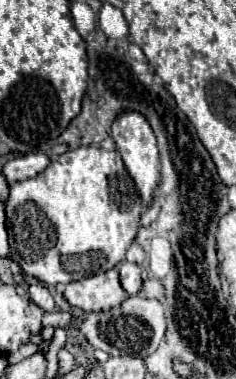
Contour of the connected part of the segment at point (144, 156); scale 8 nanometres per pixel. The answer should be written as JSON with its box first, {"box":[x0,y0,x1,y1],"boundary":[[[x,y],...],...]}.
{"box":[112,111,160,207],"boundary":[[[122,111],[118,113],[116,121],[112,123],[112,137],[116,141],[116,149],[126,165],[128,175],[134,179],[134,185],[140,193],[142,205],[148,207],[154,199],[154,191],[160,183],[160,155],[158,155],[158,147],[156,147],[156,137],[148,125],[148,121],[134,111]]]}

